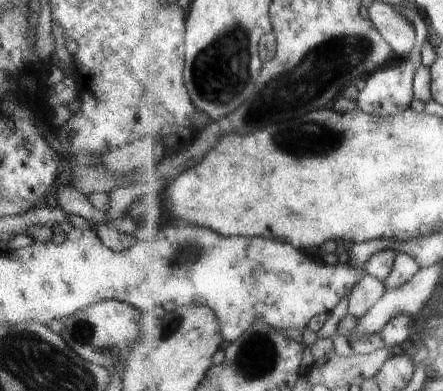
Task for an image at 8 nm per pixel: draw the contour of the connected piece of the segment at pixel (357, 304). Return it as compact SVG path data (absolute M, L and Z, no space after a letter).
M367 273L352 291L348 312L357 319L364 318L368 312L376 308L376 304L384 298L386 291L384 281Z

